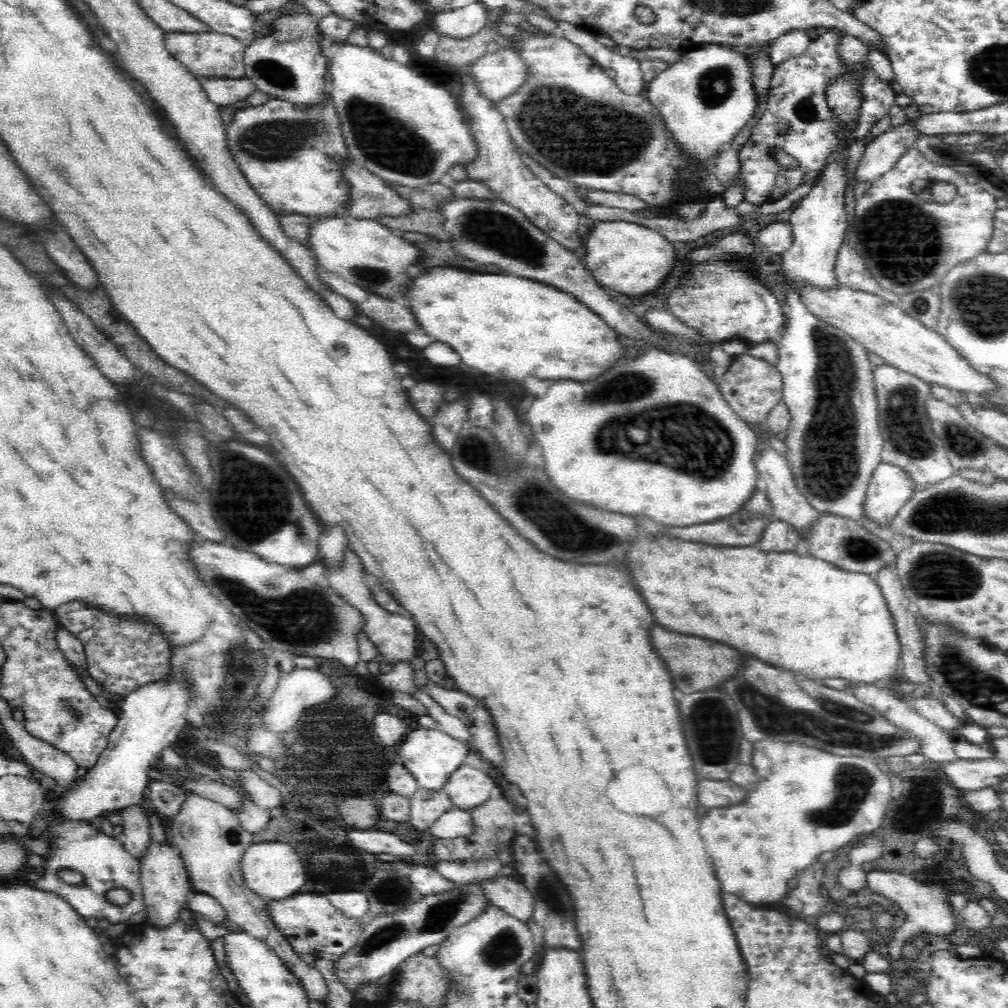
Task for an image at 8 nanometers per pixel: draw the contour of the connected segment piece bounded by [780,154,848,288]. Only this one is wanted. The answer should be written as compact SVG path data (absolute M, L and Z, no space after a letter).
M846 154L842 160L832 160L826 170L824 170L824 180L813 186L806 196L798 202L798 208L793 210L790 215L789 223L793 230L793 243L788 250L781 253L781 267L784 273L789 273L788 279L806 280L809 284L816 284L818 288L838 288L838 279L834 278L834 264L838 256L839 248L842 248L848 216L844 214L844 192L846 192L846 176L844 176L844 162Z

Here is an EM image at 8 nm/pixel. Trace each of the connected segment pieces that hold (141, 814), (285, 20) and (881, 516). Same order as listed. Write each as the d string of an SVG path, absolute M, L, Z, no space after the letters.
M140 804L127 805L122 810L120 817L124 820L122 825L124 831L120 840L123 848L132 857L140 860L152 842L150 821Z
M292 6L288 16L282 16L274 22L276 34L267 36L271 31L271 24L268 26L270 30L264 36L258 36L254 42L250 42L248 48L243 50L243 66L246 69L246 78L250 79L258 91L269 94L274 99L294 101L294 104L318 104L318 100L322 100L322 96L326 96L324 88L326 88L326 68L327 60L321 53L322 40L320 34L320 44L318 44L318 26L312 18L312 14L302 8L302 6Z
M880 463L874 469L867 485L867 496L862 505L863 518L878 523L878 526L890 526L898 511L912 499L912 496L914 496L913 482L907 478L906 474L903 474L903 470L899 470L892 464Z

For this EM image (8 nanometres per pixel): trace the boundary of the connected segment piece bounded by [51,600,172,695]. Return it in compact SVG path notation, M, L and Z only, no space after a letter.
M65 602L51 610L57 622L82 641L86 655L86 671L102 690L128 695L138 687L160 682L170 674L172 643L161 628L142 617L120 617L84 602Z

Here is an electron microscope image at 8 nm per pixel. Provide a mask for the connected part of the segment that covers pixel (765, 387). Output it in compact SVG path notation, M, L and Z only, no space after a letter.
M751 354L729 357L728 372L716 381L719 392L746 423L764 425L771 408L783 401L783 379L776 366Z

